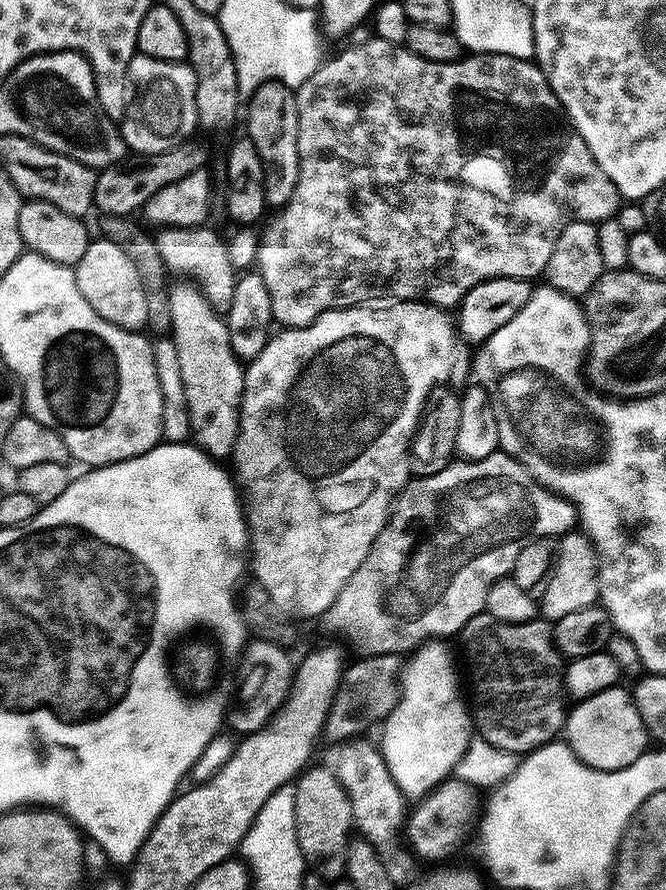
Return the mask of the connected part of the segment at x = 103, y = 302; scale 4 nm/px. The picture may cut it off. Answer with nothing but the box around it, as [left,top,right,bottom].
[74,238,148,332]

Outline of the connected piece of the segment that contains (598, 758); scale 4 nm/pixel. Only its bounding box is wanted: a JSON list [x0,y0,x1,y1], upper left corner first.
[566,686,650,772]

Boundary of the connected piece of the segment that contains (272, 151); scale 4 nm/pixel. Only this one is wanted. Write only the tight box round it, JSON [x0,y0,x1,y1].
[246,80,298,206]

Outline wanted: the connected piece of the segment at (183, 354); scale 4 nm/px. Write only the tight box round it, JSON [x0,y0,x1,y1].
[169,286,244,462]

